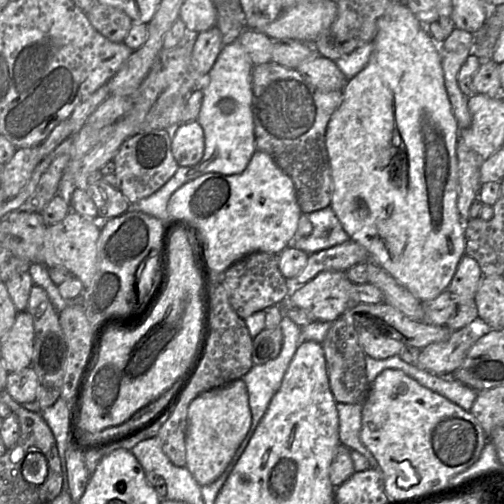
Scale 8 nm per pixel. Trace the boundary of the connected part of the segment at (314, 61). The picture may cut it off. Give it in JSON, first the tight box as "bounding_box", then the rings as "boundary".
{"bounding_box":[298,54,348,92],"boundary":[[[319,54],[301,62],[298,71],[309,83],[324,92],[343,90],[348,79],[335,61]]]}

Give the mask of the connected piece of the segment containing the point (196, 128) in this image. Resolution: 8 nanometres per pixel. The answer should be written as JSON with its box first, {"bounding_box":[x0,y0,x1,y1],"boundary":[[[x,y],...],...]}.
{"bounding_box":[171,120,204,166],"boundary":[[[197,120],[180,123],[172,130],[171,151],[179,166],[196,165],[204,150],[204,131]]]}

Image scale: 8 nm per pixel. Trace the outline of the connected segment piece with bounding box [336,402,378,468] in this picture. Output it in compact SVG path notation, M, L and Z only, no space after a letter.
M337 402L340 444L364 455L371 468L378 468L376 459L359 438L362 422L362 405Z

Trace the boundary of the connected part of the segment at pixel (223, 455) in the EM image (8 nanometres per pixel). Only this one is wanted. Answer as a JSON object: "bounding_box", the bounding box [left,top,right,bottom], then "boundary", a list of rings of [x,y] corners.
{"bounding_box":[186,378,252,486],"boundary":[[[239,378],[199,394],[187,410],[186,464],[200,486],[213,483],[225,470],[251,426],[252,416],[245,382]]]}

